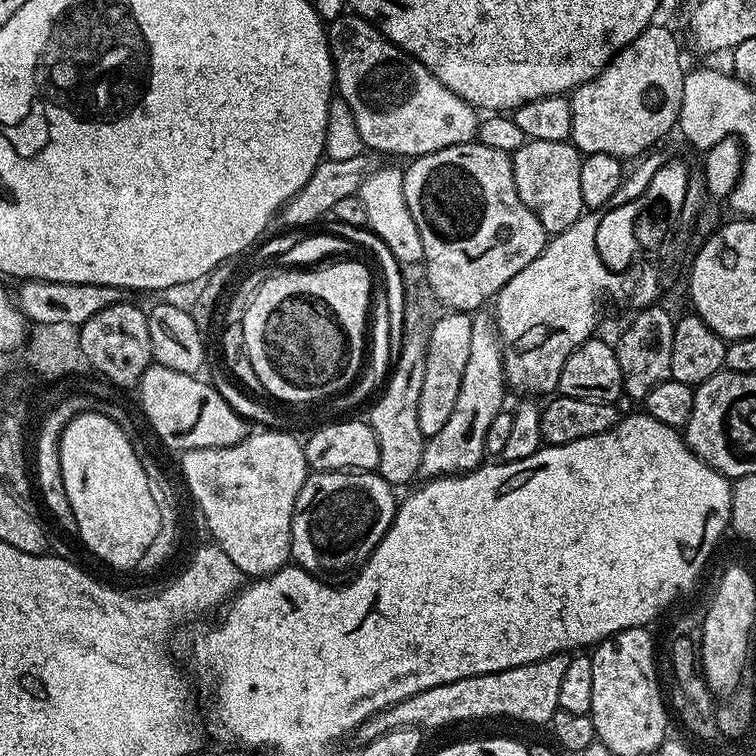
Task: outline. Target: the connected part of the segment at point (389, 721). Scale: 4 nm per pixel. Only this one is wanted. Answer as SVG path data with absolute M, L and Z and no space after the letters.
M557 654L526 666L514 666L501 672L430 686L430 690L422 690L386 711L371 716L362 727L356 729L355 739L360 739L359 743L366 745L395 728L444 728L459 720L488 720L491 716L505 716L508 720L521 720L524 724L547 725L558 711L558 694L562 690L562 677L566 674L568 661L567 655Z

